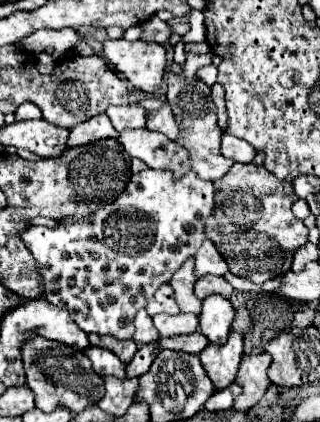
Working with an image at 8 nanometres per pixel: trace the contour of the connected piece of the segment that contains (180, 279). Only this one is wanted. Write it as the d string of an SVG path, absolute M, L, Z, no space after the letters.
M187 259L183 267L173 275L171 287L175 291L175 301L181 311L185 313L195 313L199 315L201 311L201 301L193 295L193 285L195 285L195 275L193 275L193 259Z

